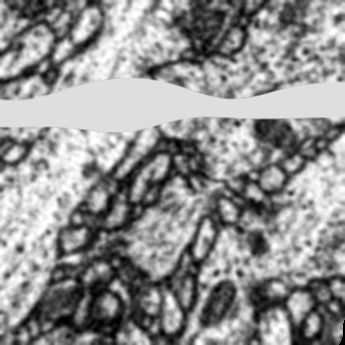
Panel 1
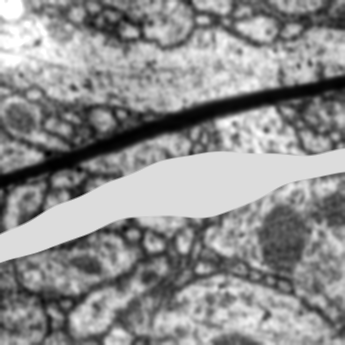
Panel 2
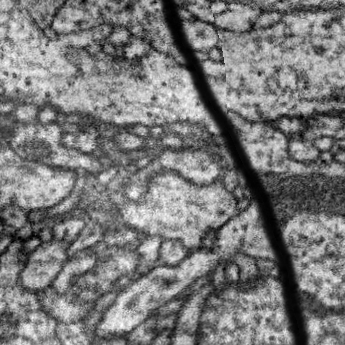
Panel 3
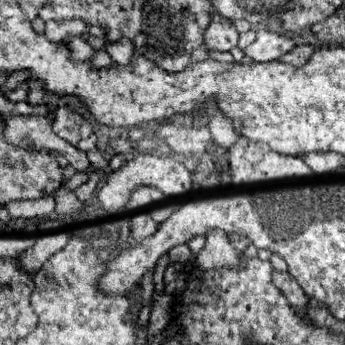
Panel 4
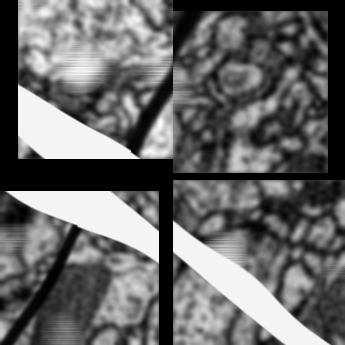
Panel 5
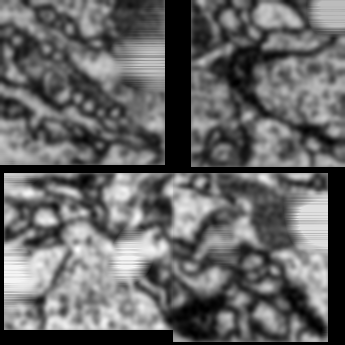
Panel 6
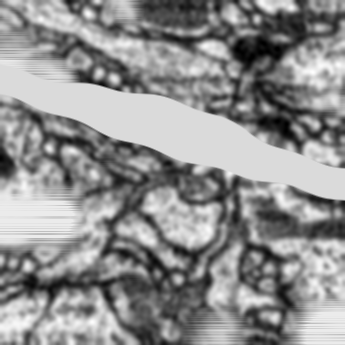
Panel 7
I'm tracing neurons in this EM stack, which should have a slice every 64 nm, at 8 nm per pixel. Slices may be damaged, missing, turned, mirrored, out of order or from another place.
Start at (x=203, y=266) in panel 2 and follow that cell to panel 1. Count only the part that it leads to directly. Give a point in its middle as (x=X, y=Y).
(x=272, y=182)

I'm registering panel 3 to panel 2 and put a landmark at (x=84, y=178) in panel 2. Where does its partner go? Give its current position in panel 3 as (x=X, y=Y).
(x=116, y=230)

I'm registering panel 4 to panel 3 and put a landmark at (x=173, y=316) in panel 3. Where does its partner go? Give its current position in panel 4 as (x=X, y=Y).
(x=150, y=288)

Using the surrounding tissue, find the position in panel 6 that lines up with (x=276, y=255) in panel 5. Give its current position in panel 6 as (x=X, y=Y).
(x=248, y=45)

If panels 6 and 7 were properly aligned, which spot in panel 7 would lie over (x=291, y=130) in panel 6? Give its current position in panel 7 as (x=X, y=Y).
(x=283, y=115)

